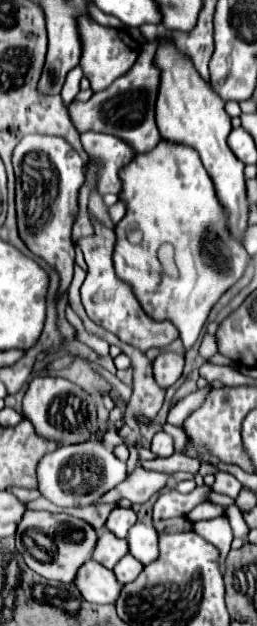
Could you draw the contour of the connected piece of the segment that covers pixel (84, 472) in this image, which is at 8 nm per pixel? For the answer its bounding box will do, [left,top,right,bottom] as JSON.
[37,440,125,508]

